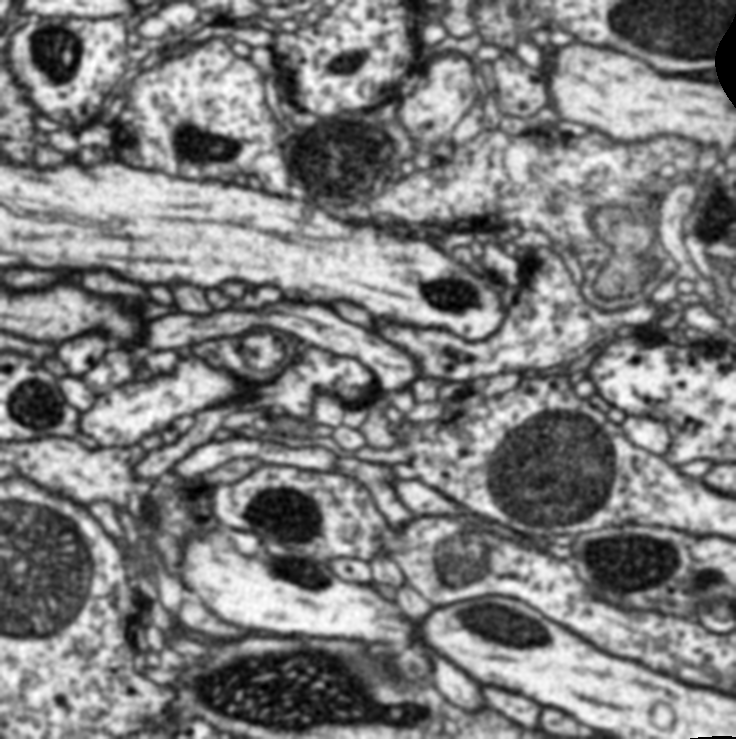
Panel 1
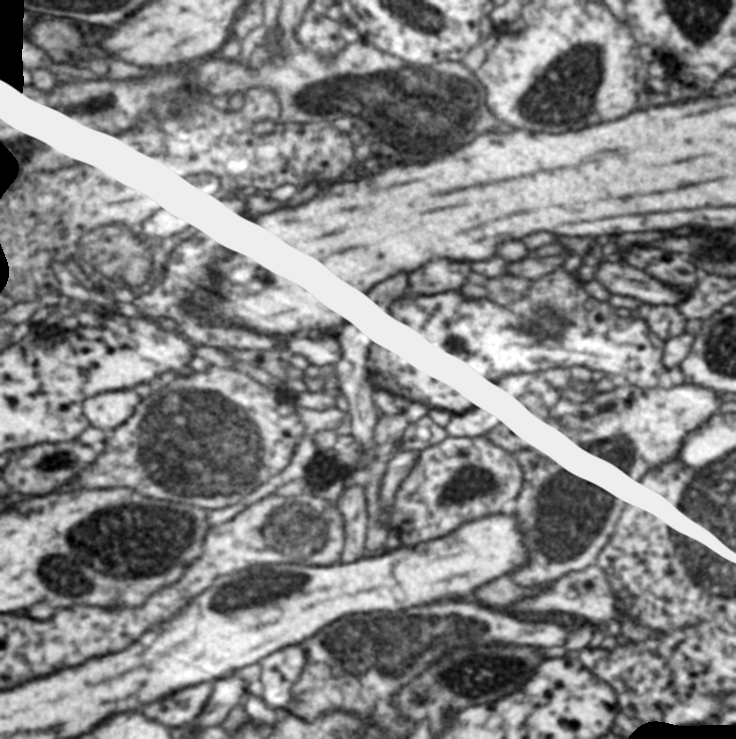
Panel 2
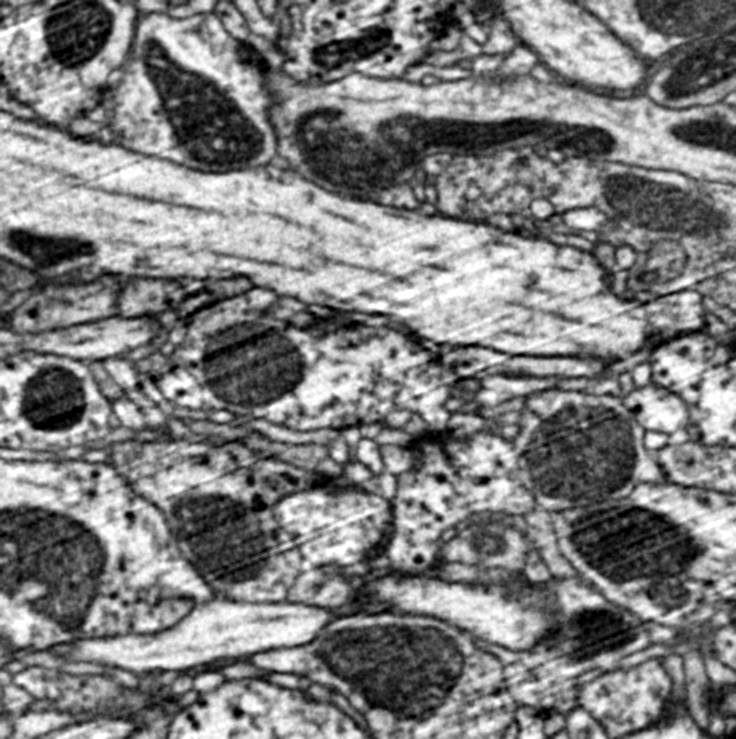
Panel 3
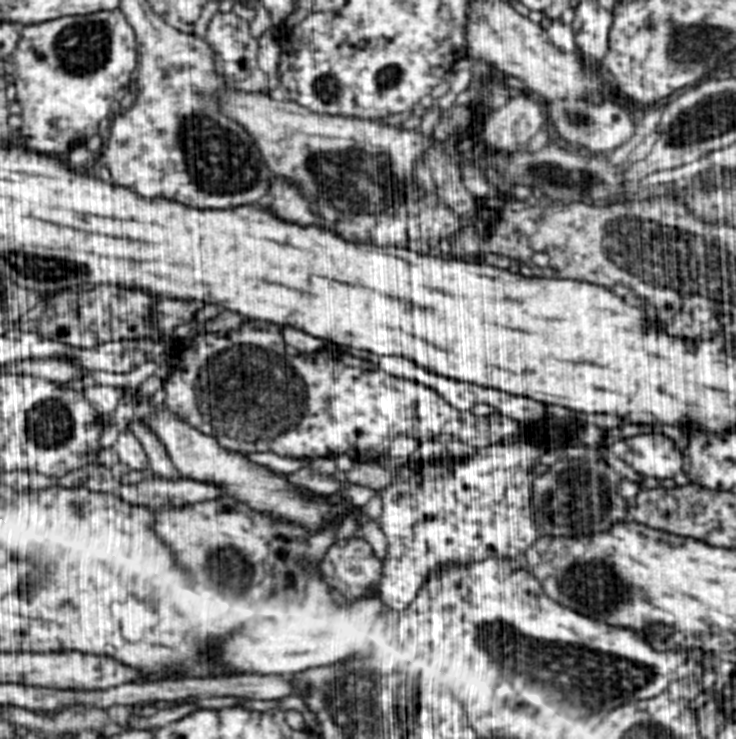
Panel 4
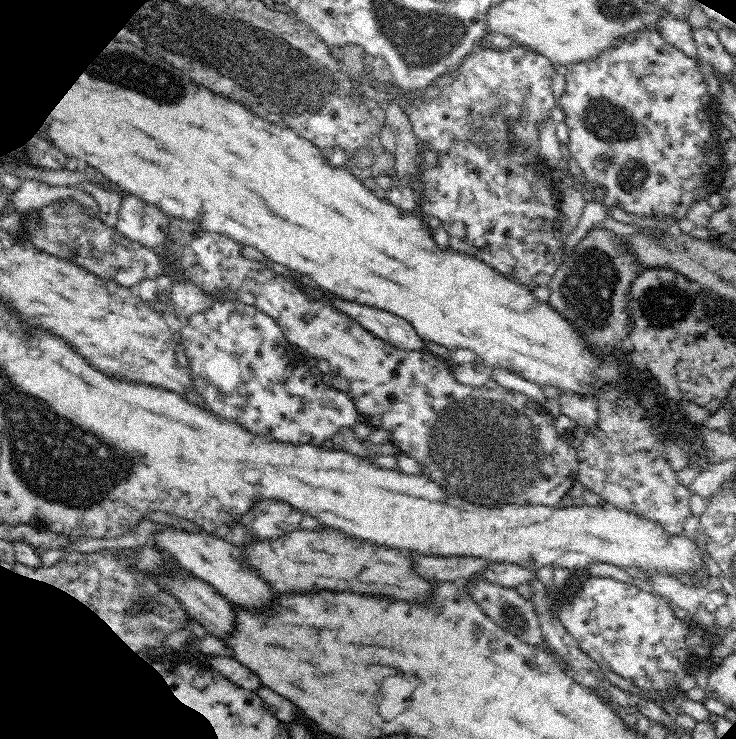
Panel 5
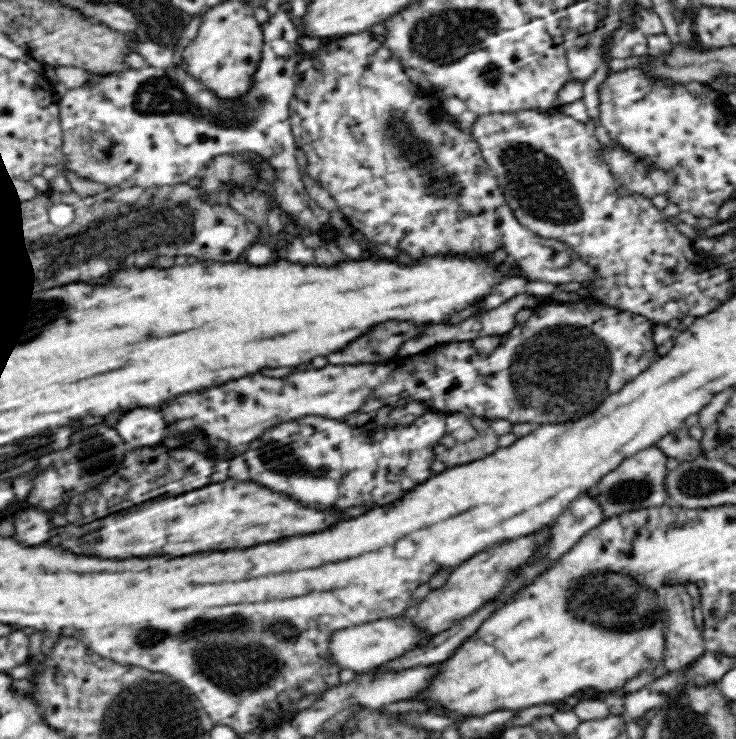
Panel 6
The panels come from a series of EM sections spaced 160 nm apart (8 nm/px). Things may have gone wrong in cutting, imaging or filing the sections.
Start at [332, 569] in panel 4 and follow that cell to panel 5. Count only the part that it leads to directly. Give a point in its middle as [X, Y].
[270, 520]

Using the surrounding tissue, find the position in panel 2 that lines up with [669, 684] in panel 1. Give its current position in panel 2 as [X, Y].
[84, 665]

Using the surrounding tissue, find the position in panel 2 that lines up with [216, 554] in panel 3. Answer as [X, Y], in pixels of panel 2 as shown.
[570, 530]

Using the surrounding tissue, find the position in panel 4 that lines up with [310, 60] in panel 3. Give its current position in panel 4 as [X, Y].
[320, 94]

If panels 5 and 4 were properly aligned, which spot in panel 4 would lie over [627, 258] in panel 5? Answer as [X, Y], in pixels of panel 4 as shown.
[274, 154]

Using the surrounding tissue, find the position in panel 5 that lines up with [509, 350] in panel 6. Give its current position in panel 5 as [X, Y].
[463, 399]

